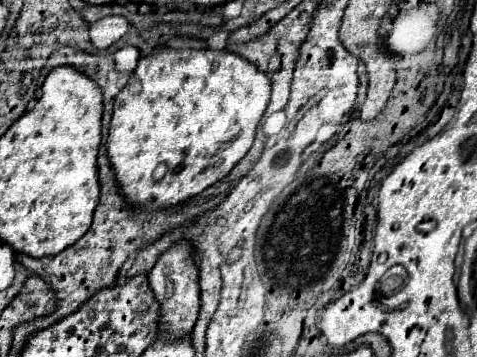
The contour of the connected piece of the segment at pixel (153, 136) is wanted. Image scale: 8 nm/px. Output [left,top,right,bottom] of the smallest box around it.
[107,49,269,209]

